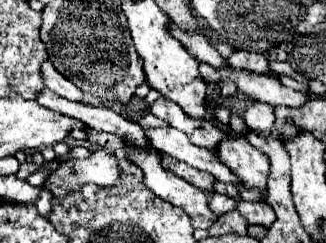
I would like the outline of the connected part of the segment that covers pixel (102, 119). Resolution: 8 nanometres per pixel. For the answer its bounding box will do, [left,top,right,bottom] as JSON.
[35,88,149,146]

